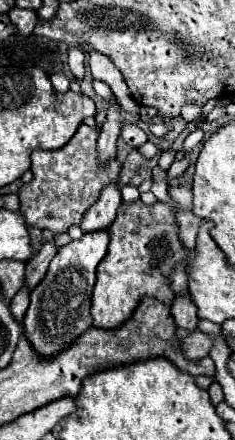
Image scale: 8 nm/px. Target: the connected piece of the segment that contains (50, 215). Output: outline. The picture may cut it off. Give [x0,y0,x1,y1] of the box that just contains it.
[18,125,120,233]

